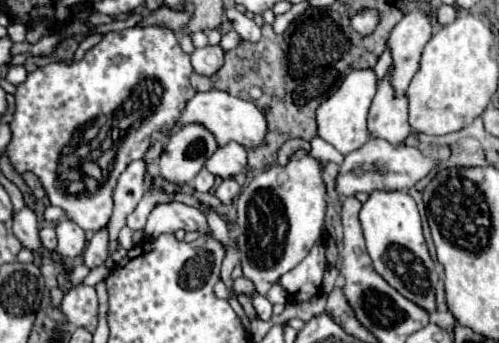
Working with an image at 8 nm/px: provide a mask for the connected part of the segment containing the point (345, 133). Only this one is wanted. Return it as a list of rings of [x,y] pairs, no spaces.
[[[356,69],[352,71],[340,85],[340,89],[328,97],[318,109],[316,109],[316,123],[318,123],[318,135],[330,143],[334,149],[338,149],[342,155],[348,155],[350,151],[362,147],[370,133],[366,129],[366,117],[372,103],[372,97],[376,93],[376,75],[372,69]]]

